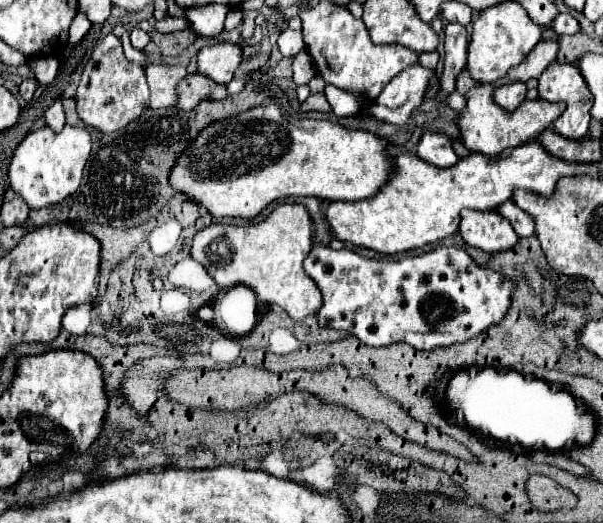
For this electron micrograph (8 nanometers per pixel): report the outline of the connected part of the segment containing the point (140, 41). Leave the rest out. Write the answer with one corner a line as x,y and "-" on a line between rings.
133,27
133,31
131,31
131,43
133,43
133,47
137,47
137,49
143,51
143,47
145,47
149,41
151,41
151,37
149,37
147,31
143,31
143,29
139,29
139,27

